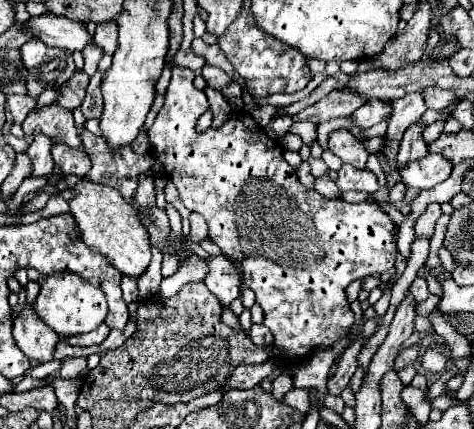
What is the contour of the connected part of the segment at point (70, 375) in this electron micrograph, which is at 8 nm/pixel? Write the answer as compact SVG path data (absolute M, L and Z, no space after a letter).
M66 359L62 361L62 369L58 373L54 373L54 377L62 377L62 379L74 379L78 377L82 371L86 369L86 359Z

